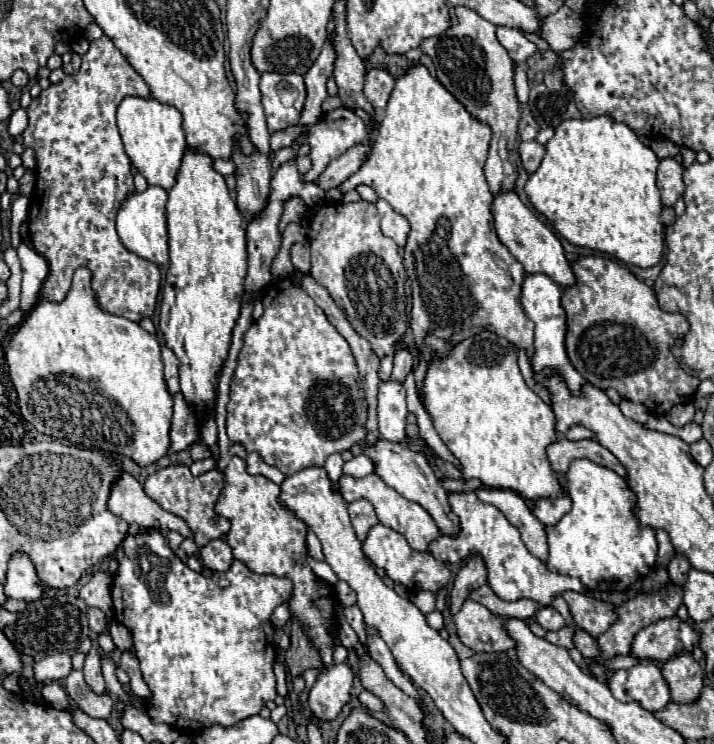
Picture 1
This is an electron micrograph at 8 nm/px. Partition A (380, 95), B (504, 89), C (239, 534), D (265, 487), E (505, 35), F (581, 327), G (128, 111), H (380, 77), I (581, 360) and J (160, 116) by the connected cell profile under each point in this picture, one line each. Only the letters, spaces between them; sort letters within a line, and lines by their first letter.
A H
B
C D
E
F I
G J

